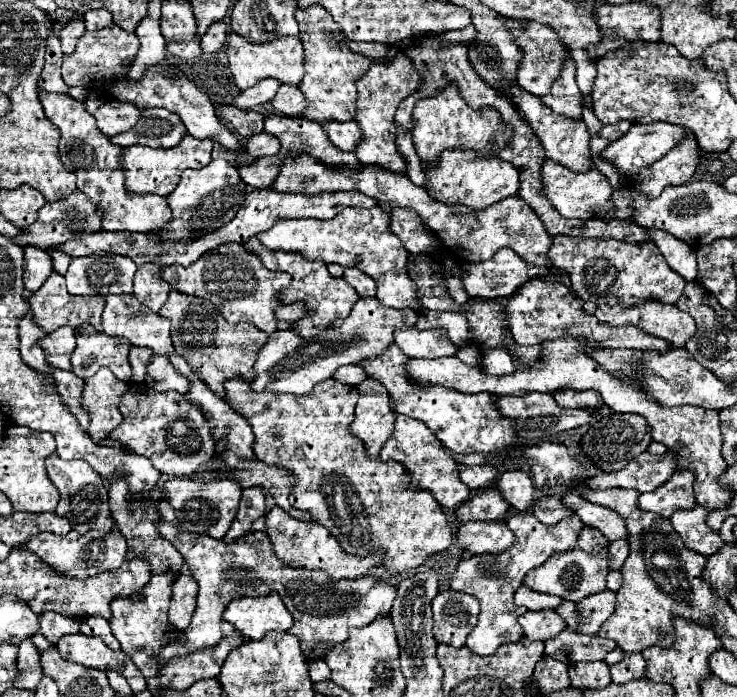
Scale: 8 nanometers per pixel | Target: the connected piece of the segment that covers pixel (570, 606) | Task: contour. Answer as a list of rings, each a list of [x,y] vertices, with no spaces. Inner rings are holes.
[[[562,601],[562,607],[556,607],[554,611],[558,611],[558,615],[562,615],[562,619],[568,623],[570,629],[576,627],[576,623],[578,623],[578,609],[576,609],[576,603]]]

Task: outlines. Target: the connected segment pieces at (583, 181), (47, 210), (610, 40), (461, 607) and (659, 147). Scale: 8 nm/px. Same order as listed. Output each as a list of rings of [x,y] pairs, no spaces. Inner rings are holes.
[[[546,159],[546,163],[542,165],[542,181],[546,197],[562,217],[594,219],[594,217],[606,217],[614,211],[612,187],[596,167],[592,167],[586,173],[572,173],[568,167],[562,167],[560,163]]]
[[[74,191],[70,197],[56,201],[56,203],[46,203],[46,207],[42,207],[38,221],[32,225],[32,229],[22,229],[22,235],[16,235],[12,241],[18,243],[20,247],[24,245],[36,245],[36,247],[44,247],[50,249],[54,247],[54,243],[66,243],[70,239],[78,239],[78,235],[82,233],[94,233],[100,231],[102,215],[98,213],[96,205],[86,199],[86,195],[82,191]]]
[[[636,1],[636,3],[626,3],[626,5],[610,5],[604,3],[596,9],[596,23],[604,31],[604,39],[598,47],[588,47],[588,55],[592,59],[600,59],[610,51],[616,51],[630,41],[644,39],[644,41],[660,41],[660,19],[658,19],[658,7],[646,1]]]
[[[440,591],[432,601],[434,637],[440,643],[462,647],[478,621],[478,599],[460,591]]]
[[[648,123],[648,125],[632,125],[632,129],[620,137],[618,141],[614,141],[612,145],[608,145],[602,151],[602,157],[606,157],[614,167],[618,167],[618,171],[622,171],[626,177],[636,175],[640,169],[648,167],[650,163],[658,161],[660,157],[664,157],[670,149],[674,149],[682,139],[686,137],[686,129],[682,125],[672,125],[672,123]]]

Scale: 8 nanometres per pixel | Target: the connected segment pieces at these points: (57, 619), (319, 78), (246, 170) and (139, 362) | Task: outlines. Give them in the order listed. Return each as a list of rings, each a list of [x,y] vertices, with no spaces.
[[[42,613],[40,615],[40,633],[50,641],[56,643],[66,633],[80,631],[80,623],[74,617],[62,617],[58,613]]]
[[[312,5],[308,9],[296,11],[296,21],[300,25],[300,39],[304,45],[304,79],[298,85],[298,89],[306,95],[308,107],[304,109],[302,117],[316,121],[320,125],[328,121],[352,121],[356,113],[356,81],[372,67],[372,65],[386,65],[390,57],[398,55],[396,47],[388,49],[386,57],[380,59],[368,59],[358,53],[354,53],[346,45],[346,35],[342,35],[338,23],[332,19],[332,15],[322,5]]]
[[[272,155],[272,157],[262,157],[258,163],[250,167],[240,167],[242,179],[256,189],[266,189],[278,175],[278,167],[282,165],[282,159],[286,155]]]
[[[132,347],[130,351],[130,365],[132,365],[132,383],[140,383],[146,379],[146,365],[150,361],[150,349],[146,347]]]

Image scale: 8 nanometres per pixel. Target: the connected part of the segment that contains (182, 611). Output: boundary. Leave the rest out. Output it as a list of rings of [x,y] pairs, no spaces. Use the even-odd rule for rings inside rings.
[[[178,575],[174,581],[174,591],[172,591],[172,601],[168,609],[168,621],[176,629],[186,629],[194,607],[196,607],[196,581],[190,575]]]

